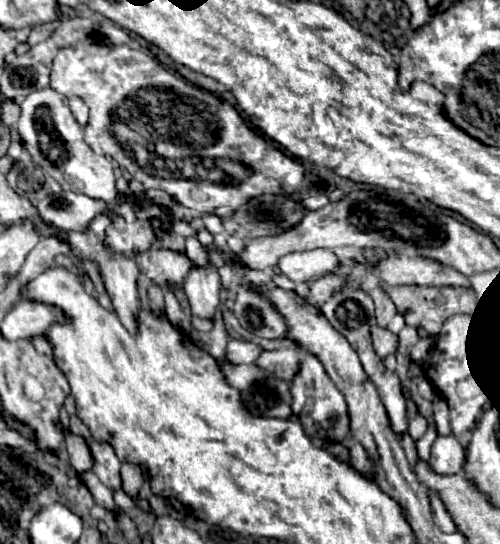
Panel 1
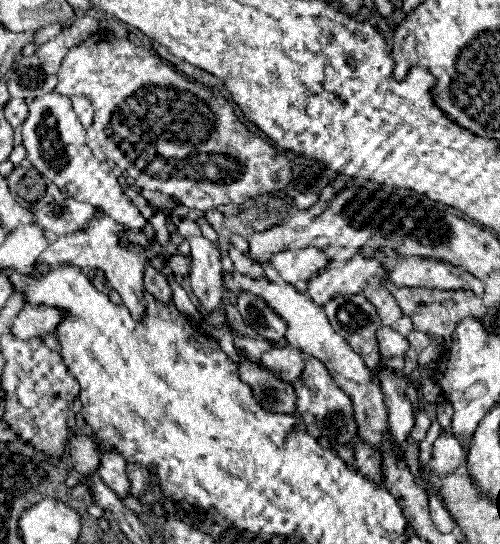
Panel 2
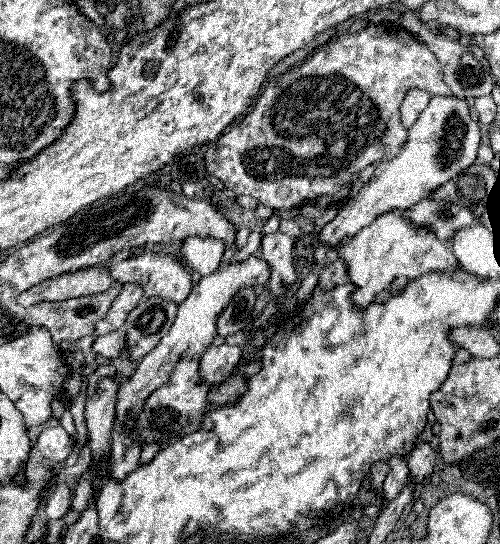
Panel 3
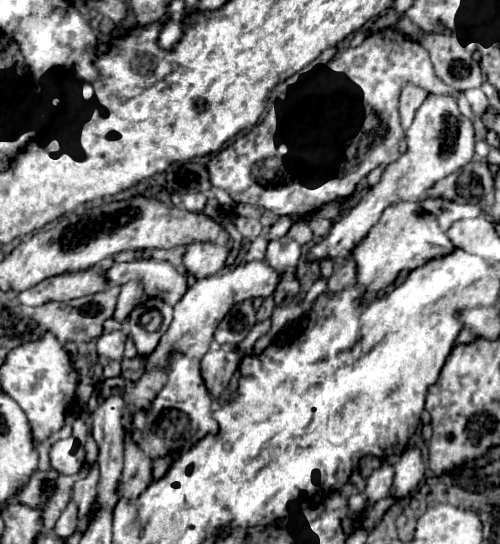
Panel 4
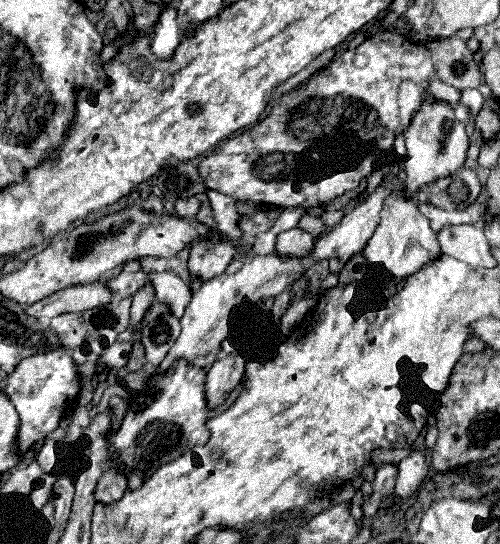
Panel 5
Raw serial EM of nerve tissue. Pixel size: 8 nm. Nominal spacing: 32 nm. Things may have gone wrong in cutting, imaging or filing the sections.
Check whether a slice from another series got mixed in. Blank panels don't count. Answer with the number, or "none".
none

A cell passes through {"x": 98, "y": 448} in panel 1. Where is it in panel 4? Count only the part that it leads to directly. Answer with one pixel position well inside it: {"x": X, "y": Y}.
{"x": 378, "y": 486}

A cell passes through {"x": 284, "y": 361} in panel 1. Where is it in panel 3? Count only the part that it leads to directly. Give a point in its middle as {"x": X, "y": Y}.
{"x": 216, "y": 364}

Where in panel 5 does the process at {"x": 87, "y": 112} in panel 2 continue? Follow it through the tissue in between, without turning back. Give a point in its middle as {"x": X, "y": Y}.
{"x": 409, "y": 97}

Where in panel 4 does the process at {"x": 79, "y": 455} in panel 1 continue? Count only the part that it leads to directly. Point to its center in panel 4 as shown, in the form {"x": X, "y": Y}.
{"x": 408, "y": 471}

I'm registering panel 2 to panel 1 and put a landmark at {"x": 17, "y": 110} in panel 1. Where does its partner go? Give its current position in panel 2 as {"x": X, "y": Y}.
{"x": 22, "y": 113}

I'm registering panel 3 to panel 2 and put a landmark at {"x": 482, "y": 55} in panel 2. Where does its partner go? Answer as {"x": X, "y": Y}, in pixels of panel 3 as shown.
{"x": 18, "y": 68}

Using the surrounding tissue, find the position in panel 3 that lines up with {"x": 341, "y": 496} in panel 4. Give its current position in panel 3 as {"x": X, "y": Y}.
{"x": 354, "y": 508}

